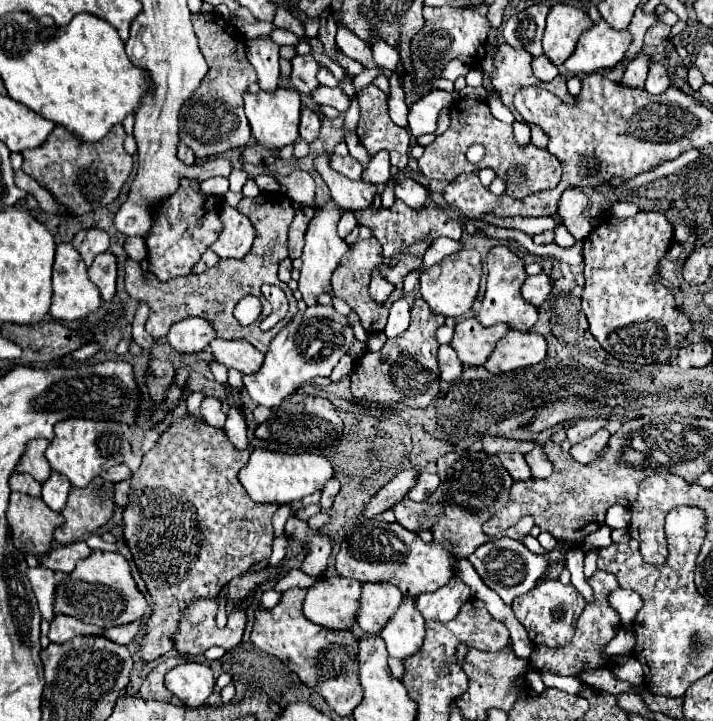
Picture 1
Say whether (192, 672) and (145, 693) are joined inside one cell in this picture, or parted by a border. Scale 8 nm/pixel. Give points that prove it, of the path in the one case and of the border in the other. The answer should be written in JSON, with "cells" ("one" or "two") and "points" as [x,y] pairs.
{"cells":"two","points":[[183,706],[180,698],[166,689],[164,681],[166,673],[169,673],[174,667],[188,662]]}

